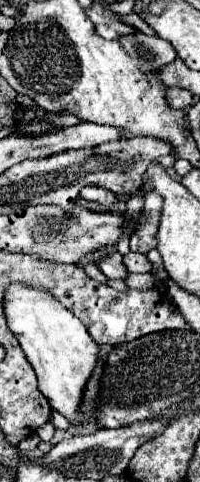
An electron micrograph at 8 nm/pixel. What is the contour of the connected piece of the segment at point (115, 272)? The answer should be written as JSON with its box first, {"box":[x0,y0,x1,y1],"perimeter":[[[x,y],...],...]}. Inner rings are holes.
{"box":[95,253,127,279],"perimeter":[[[111,253],[105,259],[95,263],[99,267],[99,271],[103,271],[109,279],[125,279],[127,277],[127,269],[121,263],[121,255],[119,253]]]}

